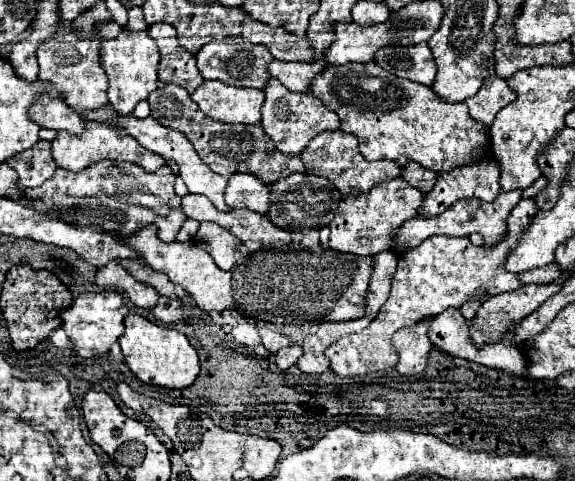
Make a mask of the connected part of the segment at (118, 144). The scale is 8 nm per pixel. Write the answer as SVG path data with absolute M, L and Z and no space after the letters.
M87 120L83 134L59 132L51 144L53 144L51 150L53 150L53 158L55 158L57 166L67 172L81 172L81 170L89 168L93 162L101 162L101 160L127 160L137 166L143 166L147 172L155 172L157 168L167 164L161 156L145 150L135 138L129 138L127 134L113 130L113 126L105 126L103 122L93 122L93 120Z

